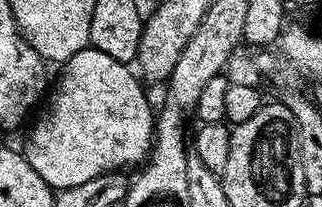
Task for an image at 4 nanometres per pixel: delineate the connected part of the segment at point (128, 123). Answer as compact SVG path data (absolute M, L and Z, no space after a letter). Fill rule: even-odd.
M92 46L76 52L70 60L64 61L62 68L65 69L61 77L55 80L57 93L48 97L49 105L47 100L41 121L30 130L25 140L23 154L31 170L35 170L35 174L39 174L39 178L43 178L43 182L47 182L50 188L60 190L91 182L91 178L102 176L104 172L128 169L128 164L140 165L153 147L155 108L149 105L141 89L142 81L138 73L130 65L115 62L115 58Z

